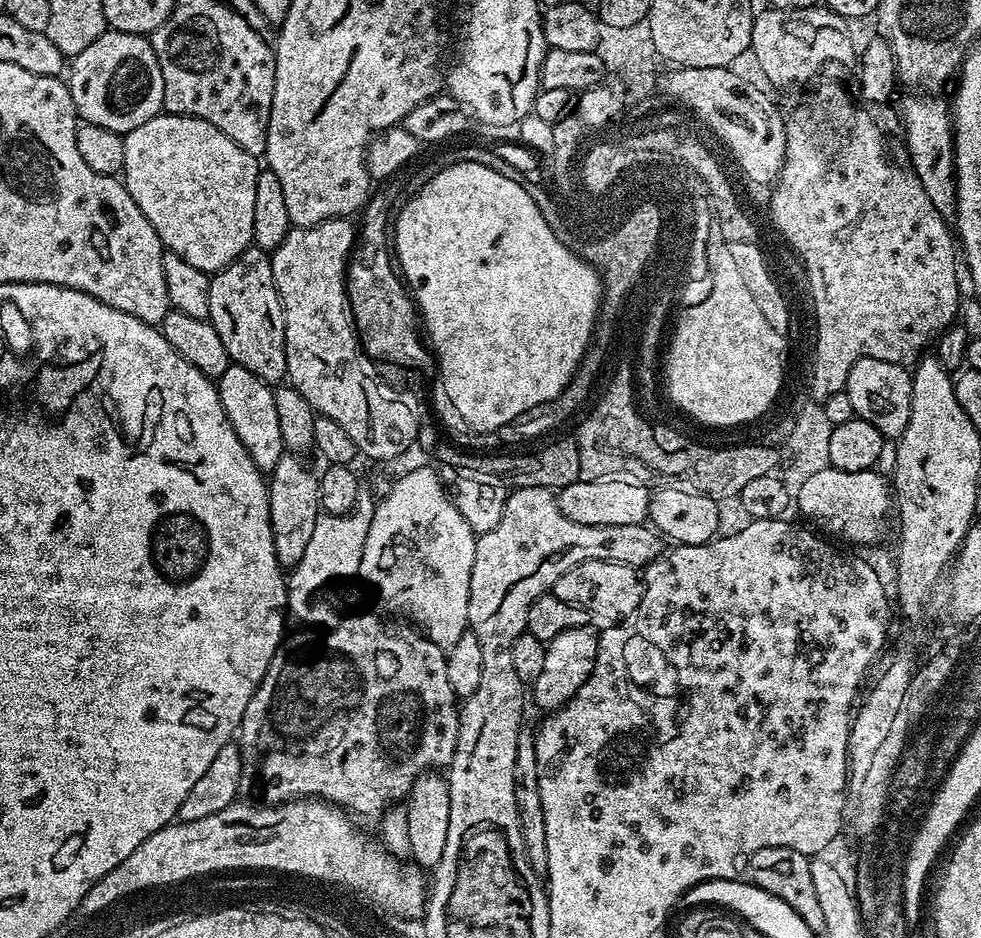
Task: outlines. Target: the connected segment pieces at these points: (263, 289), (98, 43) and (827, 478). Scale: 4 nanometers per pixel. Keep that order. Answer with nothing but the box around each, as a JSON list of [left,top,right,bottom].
[[207,246,287,386],[66,30,164,134],[794,466,894,544]]

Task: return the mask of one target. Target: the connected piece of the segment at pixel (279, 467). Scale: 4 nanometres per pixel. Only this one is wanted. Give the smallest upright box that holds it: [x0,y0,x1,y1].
[268,452,322,570]

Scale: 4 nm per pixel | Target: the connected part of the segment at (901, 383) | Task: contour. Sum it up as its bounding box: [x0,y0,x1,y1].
[846,358,912,438]

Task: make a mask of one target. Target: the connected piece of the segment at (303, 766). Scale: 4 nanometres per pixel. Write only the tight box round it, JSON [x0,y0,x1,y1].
[238,612,460,821]

